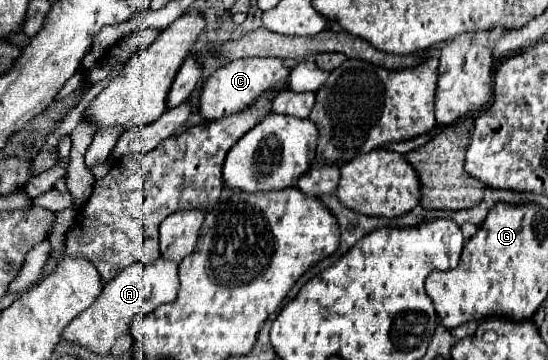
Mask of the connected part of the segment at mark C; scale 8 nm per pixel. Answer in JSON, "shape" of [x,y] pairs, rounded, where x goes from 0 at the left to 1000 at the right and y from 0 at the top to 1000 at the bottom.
{"shape":[[[454,158],[454,164],[429,164],[414,181],[400,186],[378,225],[370,231],[370,253],[363,269],[363,303],[374,331],[403,331],[411,319],[436,314],[440,303],[454,297],[480,253],[516,231],[527,208],[527,192],[516,186],[509,164],[484,164],[484,158]]]}

